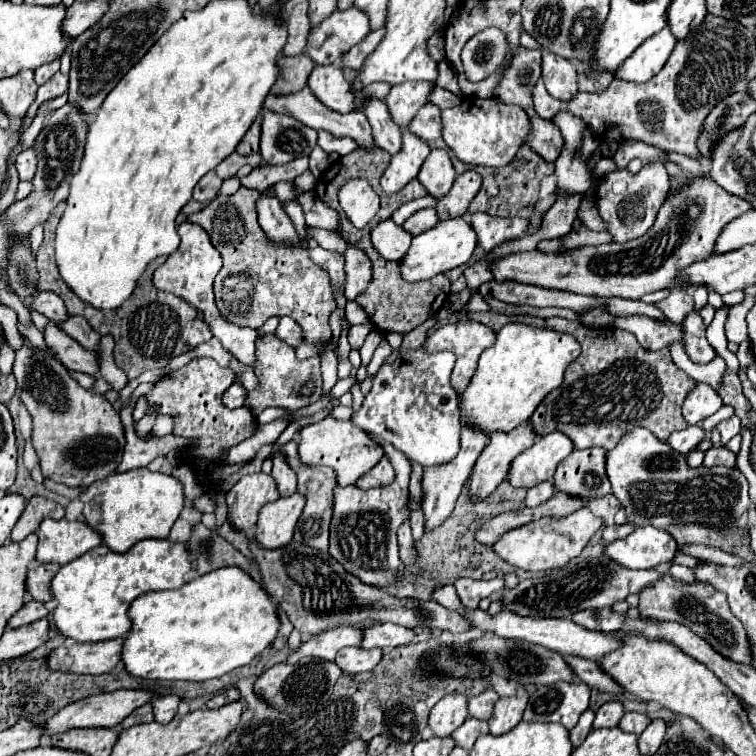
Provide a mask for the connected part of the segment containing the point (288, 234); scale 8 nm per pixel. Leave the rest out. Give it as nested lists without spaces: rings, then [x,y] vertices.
[[[262,195],[256,201],[258,211],[258,223],[264,229],[264,233],[274,241],[290,241],[292,245],[298,245],[298,235],[294,231],[294,225],[286,211],[282,209],[282,203],[272,195]]]

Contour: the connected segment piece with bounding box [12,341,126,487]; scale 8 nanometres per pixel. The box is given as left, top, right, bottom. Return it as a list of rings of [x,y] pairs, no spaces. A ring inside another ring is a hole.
[[[24,341],[20,349],[16,349],[16,361],[14,361],[12,371],[20,387],[20,399],[34,421],[32,445],[40,457],[42,475],[46,479],[64,483],[68,487],[90,487],[94,481],[100,481],[112,475],[118,463],[122,461],[122,451],[124,451],[126,441],[124,441],[124,429],[120,423],[120,415],[104,399],[104,395],[98,395],[90,389],[80,387],[78,381],[70,377],[68,369],[62,363],[58,363],[54,355],[50,355],[48,351],[34,349],[28,341]]]

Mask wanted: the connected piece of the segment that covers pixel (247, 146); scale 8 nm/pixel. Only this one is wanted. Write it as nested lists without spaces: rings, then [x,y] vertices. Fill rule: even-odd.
[[[258,115],[254,119],[254,123],[250,125],[250,129],[246,131],[246,135],[242,137],[242,141],[238,143],[238,153],[240,155],[252,155],[258,153],[258,145],[260,145],[260,123],[262,123],[262,115]]]

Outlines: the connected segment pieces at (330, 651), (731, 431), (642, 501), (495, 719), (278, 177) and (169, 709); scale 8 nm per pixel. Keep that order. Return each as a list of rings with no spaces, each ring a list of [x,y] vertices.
[[[334,627],[334,629],[326,629],[324,633],[312,635],[306,643],[302,643],[290,657],[288,663],[296,663],[302,657],[318,657],[318,659],[326,659],[326,661],[334,661],[336,653],[342,647],[350,647],[350,645],[358,645],[362,631],[356,627]]]
[[[732,415],[730,419],[719,423],[716,429],[719,431],[720,435],[722,435],[722,439],[730,439],[730,437],[734,437],[734,435],[740,433],[740,421],[738,421],[738,417]]]
[[[636,427],[626,437],[618,441],[618,445],[606,451],[606,475],[612,483],[614,497],[622,503],[628,513],[628,521],[640,525],[652,525],[656,529],[664,529],[672,523],[708,523],[708,525],[726,525],[730,521],[738,521],[744,517],[750,505],[748,499],[748,481],[740,473],[738,467],[696,467],[690,469],[686,465],[686,457],[674,453],[666,443],[658,441],[648,429]]]
[[[518,687],[512,697],[502,697],[494,705],[494,713],[488,719],[492,735],[504,735],[522,721],[522,713],[528,703],[528,693],[524,687]]]
[[[298,157],[286,165],[262,165],[256,167],[248,177],[242,177],[242,185],[256,191],[266,191],[278,181],[294,181],[308,169],[308,157]]]
[[[164,695],[164,697],[154,697],[154,721],[158,723],[170,723],[178,711],[180,697],[178,695]]]

